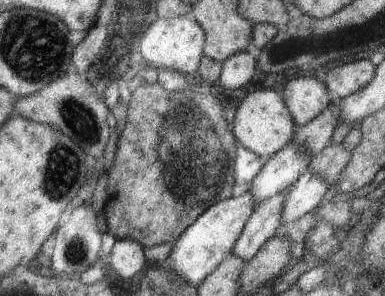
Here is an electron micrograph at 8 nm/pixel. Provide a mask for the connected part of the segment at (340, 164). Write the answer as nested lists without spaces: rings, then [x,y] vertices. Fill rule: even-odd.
[[[330,142],[313,156],[309,170],[320,173],[330,184],[334,184],[352,155],[353,150],[346,149],[342,143]]]

